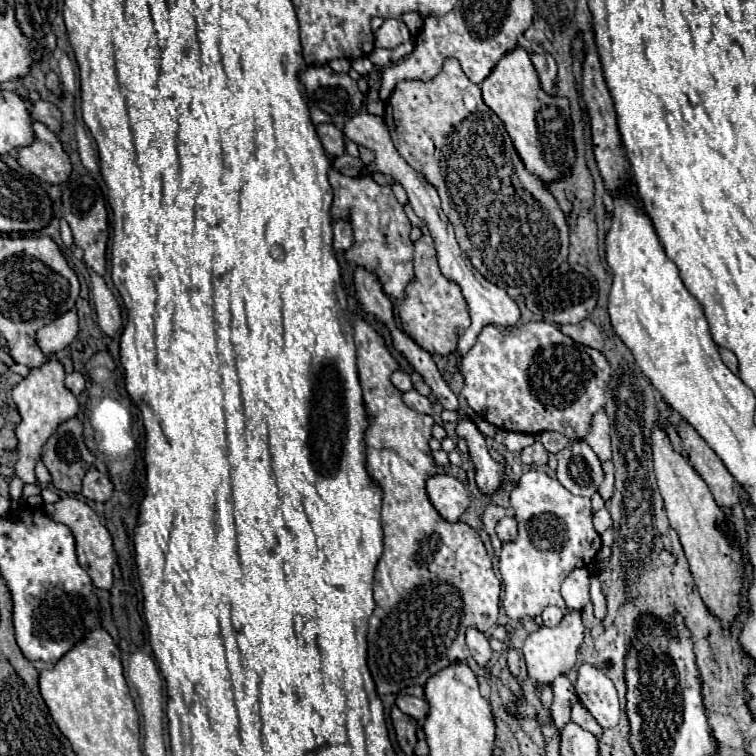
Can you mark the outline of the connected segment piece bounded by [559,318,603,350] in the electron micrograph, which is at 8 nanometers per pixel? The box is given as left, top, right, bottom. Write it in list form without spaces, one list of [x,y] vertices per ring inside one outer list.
[[[587,318],[579,324],[565,324],[565,326],[559,326],[559,330],[563,334],[567,334],[569,338],[573,338],[575,342],[583,344],[583,346],[589,346],[589,348],[595,348],[595,350],[603,350],[603,338],[601,338],[601,332],[599,328]]]

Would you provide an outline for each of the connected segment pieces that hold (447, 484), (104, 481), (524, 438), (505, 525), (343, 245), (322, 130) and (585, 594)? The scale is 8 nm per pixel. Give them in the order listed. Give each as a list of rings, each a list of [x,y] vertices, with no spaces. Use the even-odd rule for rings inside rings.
[[[435,474],[427,478],[427,494],[435,510],[447,520],[457,522],[459,516],[469,508],[469,492],[465,486],[447,474]]]
[[[89,468],[89,472],[83,478],[83,492],[81,494],[89,500],[107,502],[113,494],[113,484],[107,474],[101,474],[97,468]]]
[[[499,430],[493,439],[508,450],[518,452],[535,442],[534,436],[531,434],[507,432],[505,430]]]
[[[513,516],[501,518],[499,524],[497,524],[497,536],[499,536],[503,542],[507,542],[507,540],[515,538],[515,534],[517,534],[517,520],[515,520]]]
[[[345,220],[333,222],[333,248],[335,250],[347,250],[351,244],[353,244],[351,224]]]
[[[319,124],[317,126],[317,136],[325,148],[325,152],[329,156],[339,156],[345,152],[345,136],[339,128],[335,128],[333,124]]]
[[[575,568],[561,586],[561,596],[569,610],[583,610],[589,604],[589,570]]]

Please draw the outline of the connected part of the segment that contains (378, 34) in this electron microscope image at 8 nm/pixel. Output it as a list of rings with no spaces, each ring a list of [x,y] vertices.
[[[387,18],[379,30],[375,30],[375,46],[377,48],[397,48],[403,42],[411,40],[411,32],[407,24],[399,18]]]

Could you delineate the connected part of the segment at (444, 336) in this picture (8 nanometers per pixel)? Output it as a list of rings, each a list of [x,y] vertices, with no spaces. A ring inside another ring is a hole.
[[[415,258],[415,280],[407,284],[405,298],[399,306],[401,328],[421,346],[423,350],[439,356],[447,356],[457,350],[457,338],[469,328],[467,302],[455,282],[443,278],[441,272],[417,272]]]

